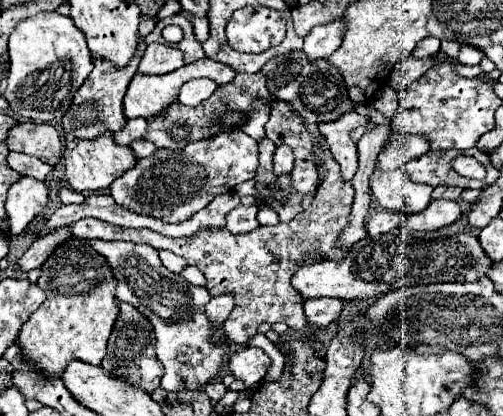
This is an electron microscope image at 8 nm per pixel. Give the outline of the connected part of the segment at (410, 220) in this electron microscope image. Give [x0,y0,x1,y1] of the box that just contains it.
[405,199,461,231]

